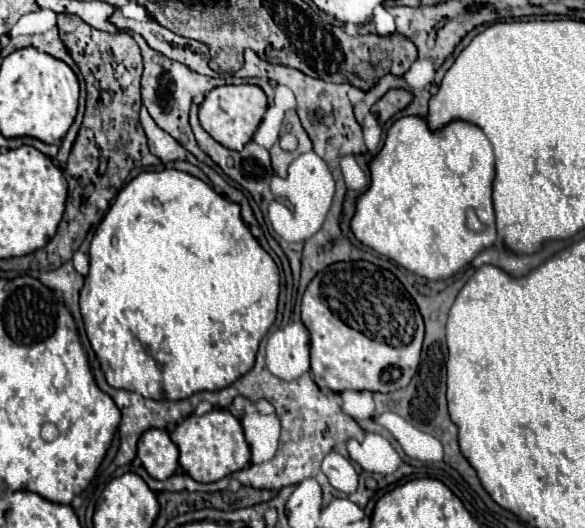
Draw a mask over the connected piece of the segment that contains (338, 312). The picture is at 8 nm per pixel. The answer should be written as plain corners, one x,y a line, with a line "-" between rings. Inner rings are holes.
333,263
325,271
317,273
303,295
301,319
311,335
311,373
319,387
327,387
335,393
343,393
347,389
391,393
409,385
419,367
423,341
421,313
399,279
391,271
373,263

